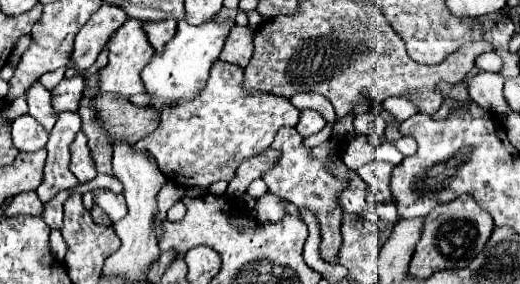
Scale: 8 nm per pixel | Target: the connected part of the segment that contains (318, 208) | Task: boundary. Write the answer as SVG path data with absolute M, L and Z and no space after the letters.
M293 127L279 129L279 133L275 135L275 141L271 143L271 147L279 151L279 159L269 171L261 175L261 179L267 183L271 193L283 199L289 199L297 207L309 209L313 215L317 215L319 227L321 227L319 255L325 263L337 265L337 255L341 247L339 227L341 227L341 215L343 215L343 209L339 209L339 201L335 201L335 193L339 193L339 181L335 181L335 177L327 173L327 165L323 165L323 157L327 157L327 141L313 149L303 147L301 141L303 137L299 137L299 133Z

